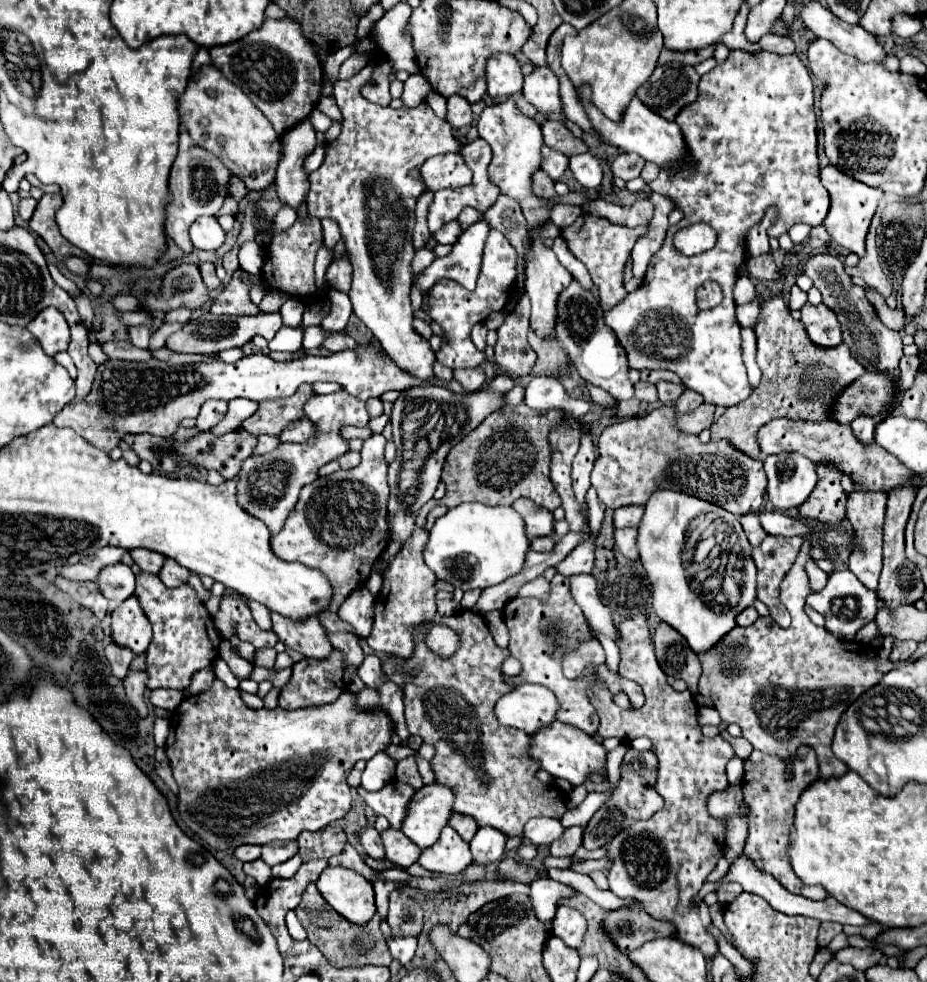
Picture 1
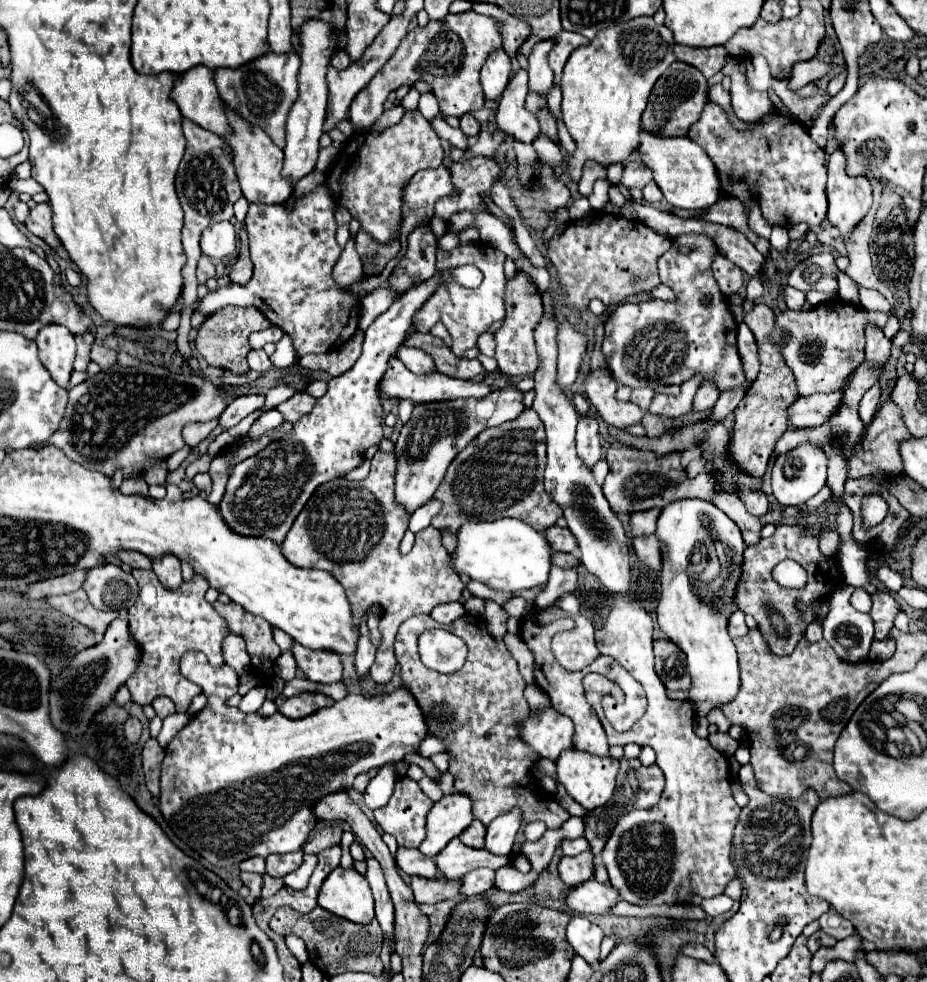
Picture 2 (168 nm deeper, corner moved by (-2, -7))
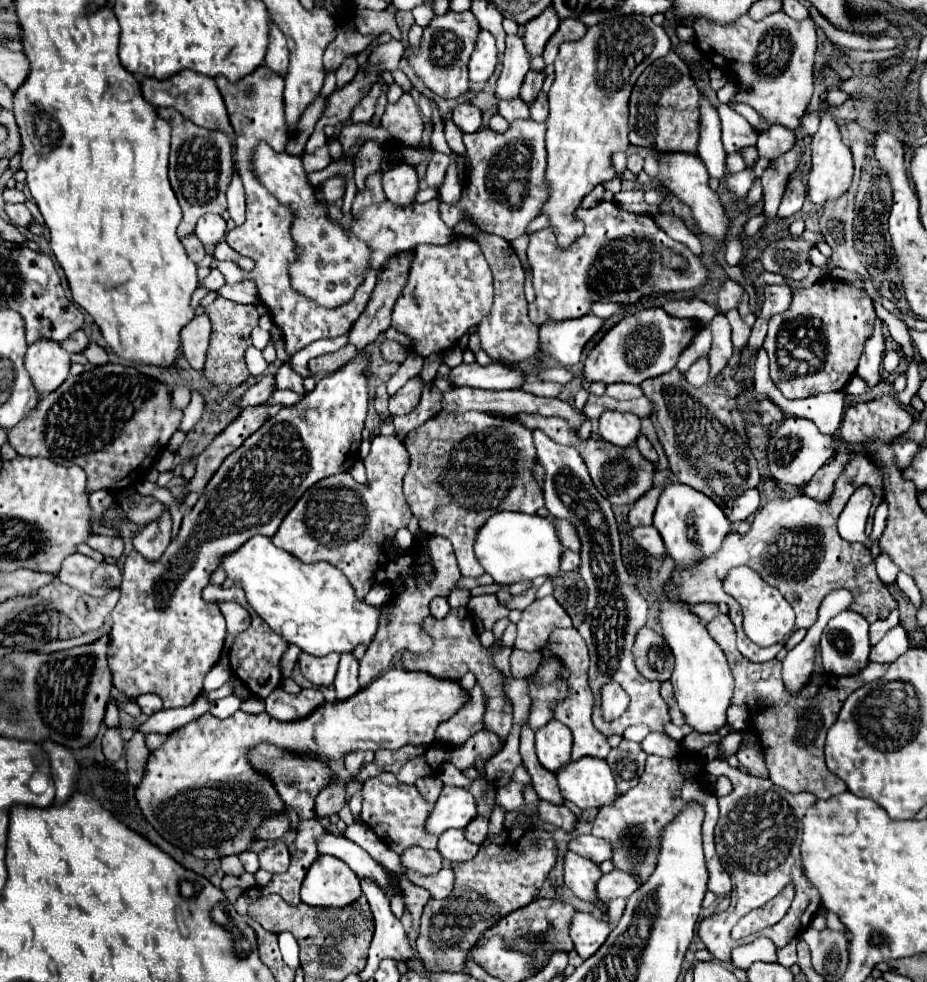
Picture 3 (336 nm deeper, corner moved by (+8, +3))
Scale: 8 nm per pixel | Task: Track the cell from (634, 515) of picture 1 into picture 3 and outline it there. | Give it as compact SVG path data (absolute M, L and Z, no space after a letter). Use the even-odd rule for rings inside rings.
M664 486L652 487L643 498L639 498L631 510L629 510L629 524L631 526L647 526L653 520L653 512L655 512L659 494L661 494Z

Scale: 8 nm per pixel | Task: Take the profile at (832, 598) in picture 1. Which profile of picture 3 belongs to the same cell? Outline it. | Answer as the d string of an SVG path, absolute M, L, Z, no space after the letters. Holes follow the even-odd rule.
M845 610L831 618L821 636L821 658L829 674L857 674L869 662L869 622Z

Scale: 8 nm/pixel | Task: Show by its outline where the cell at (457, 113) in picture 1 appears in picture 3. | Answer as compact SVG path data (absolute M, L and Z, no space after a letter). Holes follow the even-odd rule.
M469 102L457 104L453 108L453 122L463 130L463 132L475 132L481 128L481 112Z

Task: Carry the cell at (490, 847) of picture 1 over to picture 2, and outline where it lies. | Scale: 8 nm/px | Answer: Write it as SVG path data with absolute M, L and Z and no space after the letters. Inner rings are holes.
M513 808L507 814L497 816L489 826L487 826L487 836L485 836L485 850L497 852L497 854L511 854L513 850L513 840L517 830L521 828L521 808Z

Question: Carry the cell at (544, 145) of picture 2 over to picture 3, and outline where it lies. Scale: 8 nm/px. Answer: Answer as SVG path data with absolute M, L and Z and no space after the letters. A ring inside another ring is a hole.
M517 98L517 100L511 100L511 102L499 102L499 114L511 124L515 120L527 120L531 118L529 114L529 106Z

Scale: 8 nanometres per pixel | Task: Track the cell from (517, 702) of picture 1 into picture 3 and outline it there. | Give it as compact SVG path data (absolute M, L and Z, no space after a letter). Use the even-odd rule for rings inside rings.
M551 720L535 732L535 750L539 762L547 770L557 772L571 760L571 732L561 722Z

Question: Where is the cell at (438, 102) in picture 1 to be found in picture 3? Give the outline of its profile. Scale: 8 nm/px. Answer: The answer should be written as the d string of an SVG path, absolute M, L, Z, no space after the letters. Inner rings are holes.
M521 120L511 124L503 134L497 134L491 128L481 128L475 134L463 134L463 144L469 150L471 160L469 182L465 182L467 186L457 206L441 204L443 222L453 228L463 214L469 214L487 234L497 234L507 242L519 238L549 198L549 186L545 180L545 124Z

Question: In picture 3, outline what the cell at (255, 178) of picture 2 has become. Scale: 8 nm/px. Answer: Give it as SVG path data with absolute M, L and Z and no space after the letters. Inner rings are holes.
M259 142L259 146L251 154L253 158L253 174L255 178L283 204L291 206L297 216L293 222L293 240L297 244L299 256L297 262L289 268L291 284L297 292L315 300L321 306L335 308L347 302L355 288L363 282L365 270L369 264L367 246L355 236L345 234L337 224L327 220L327 212L323 210L323 202L317 202L313 194L313 186L307 182L307 174L301 168L301 158L291 156L287 152L275 152L267 142Z

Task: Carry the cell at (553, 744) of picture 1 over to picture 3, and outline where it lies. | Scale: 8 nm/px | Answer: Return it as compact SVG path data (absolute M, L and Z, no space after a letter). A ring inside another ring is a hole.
M601 758L569 760L567 768L557 772L557 782L565 800L571 800L581 810L601 808L615 800L615 778Z

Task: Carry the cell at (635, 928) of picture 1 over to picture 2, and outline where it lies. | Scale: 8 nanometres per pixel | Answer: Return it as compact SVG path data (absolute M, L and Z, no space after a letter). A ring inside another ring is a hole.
M687 944L687 946L681 948L681 952L683 952L685 956L697 958L697 960L703 960L703 962L709 962L709 964L715 962L715 956L713 956L705 946L701 946L701 944Z

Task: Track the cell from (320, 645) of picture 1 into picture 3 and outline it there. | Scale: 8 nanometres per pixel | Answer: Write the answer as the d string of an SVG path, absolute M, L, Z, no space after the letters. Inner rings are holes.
M301 652L299 656L299 666L301 666L303 676L317 686L333 684L337 664L339 664L339 654L327 654L323 658L315 658L311 654Z

